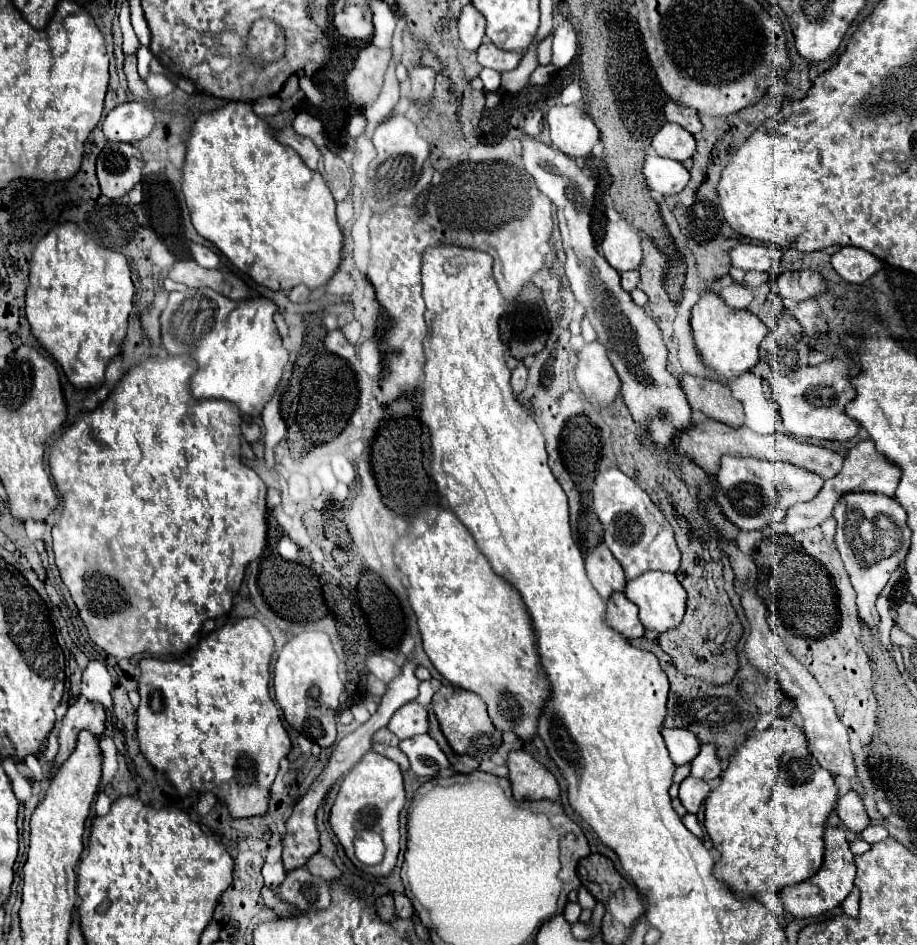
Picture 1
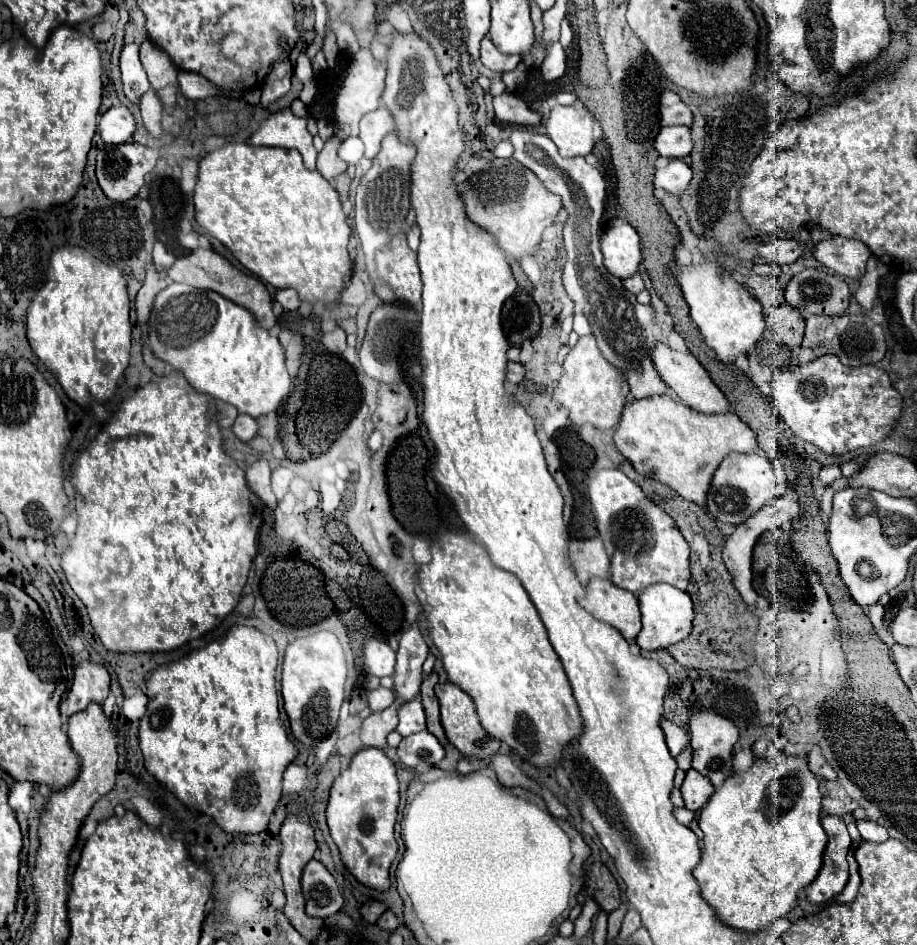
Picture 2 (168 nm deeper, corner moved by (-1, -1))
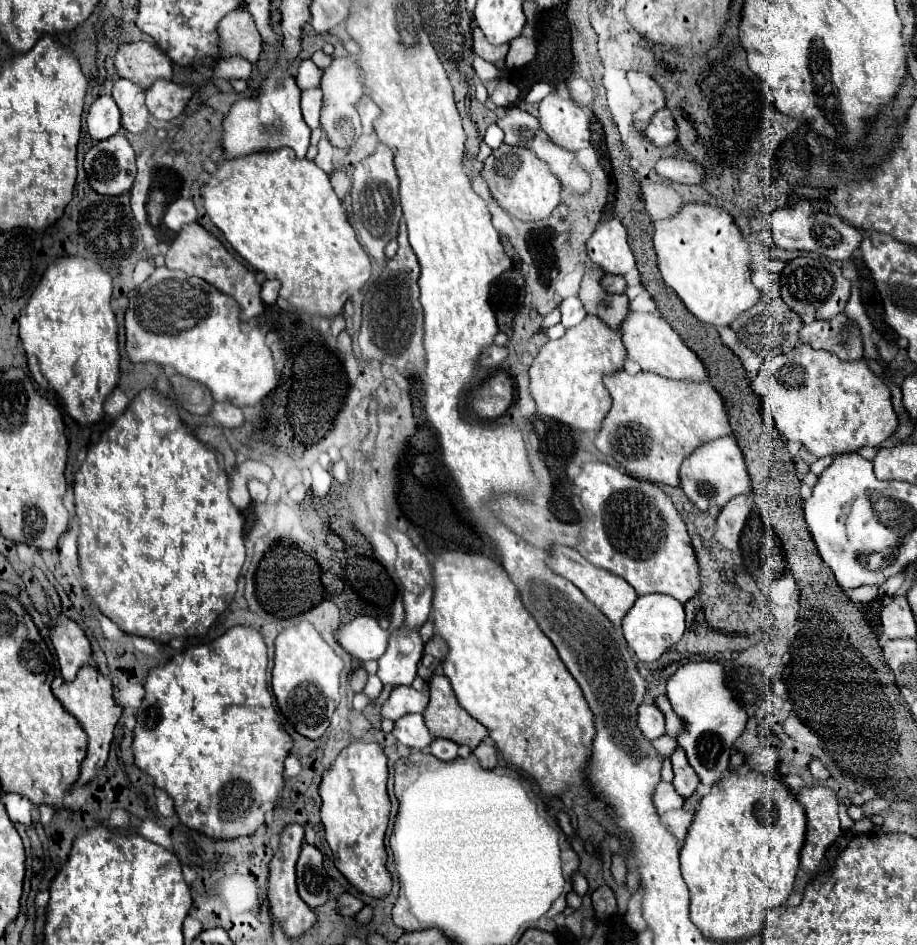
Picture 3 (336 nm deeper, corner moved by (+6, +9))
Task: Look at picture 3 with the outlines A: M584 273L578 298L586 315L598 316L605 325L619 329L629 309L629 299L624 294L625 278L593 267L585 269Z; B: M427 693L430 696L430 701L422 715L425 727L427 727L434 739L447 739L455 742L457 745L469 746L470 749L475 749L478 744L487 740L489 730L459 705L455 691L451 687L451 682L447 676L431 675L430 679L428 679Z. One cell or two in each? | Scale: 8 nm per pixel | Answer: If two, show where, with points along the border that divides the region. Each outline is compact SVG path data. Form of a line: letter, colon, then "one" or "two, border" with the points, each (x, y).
A: two, border (604, 273), (599, 280), (600, 285), (609, 293), (623, 293)
B: one

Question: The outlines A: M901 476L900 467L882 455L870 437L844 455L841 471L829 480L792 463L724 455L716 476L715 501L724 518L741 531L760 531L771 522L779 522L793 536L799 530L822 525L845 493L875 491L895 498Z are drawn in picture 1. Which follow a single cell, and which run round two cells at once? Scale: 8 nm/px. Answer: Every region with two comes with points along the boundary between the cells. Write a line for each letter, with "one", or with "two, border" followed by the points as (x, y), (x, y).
A: two, border (825, 480), (815, 496), (809, 500), (793, 504), (784, 513), (781, 522)

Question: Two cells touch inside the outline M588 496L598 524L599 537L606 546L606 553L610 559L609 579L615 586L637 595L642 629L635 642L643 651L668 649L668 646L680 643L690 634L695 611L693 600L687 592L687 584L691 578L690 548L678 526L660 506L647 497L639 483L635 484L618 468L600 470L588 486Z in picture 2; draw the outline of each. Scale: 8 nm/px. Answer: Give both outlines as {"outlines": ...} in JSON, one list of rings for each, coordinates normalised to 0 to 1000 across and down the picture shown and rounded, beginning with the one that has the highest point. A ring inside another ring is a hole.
{"outlines":[[[[654,497],[641,514],[653,568],[665,592],[665,614],[671,620],[699,629],[710,618],[725,617],[749,625],[752,580],[735,550],[716,535],[678,497]]],[[[714,617],[707,620],[699,629],[695,629],[699,648],[700,666],[692,679],[701,689],[728,687],[733,681],[742,680],[755,666],[758,651],[756,635],[749,625],[743,625],[732,618]]]]}

